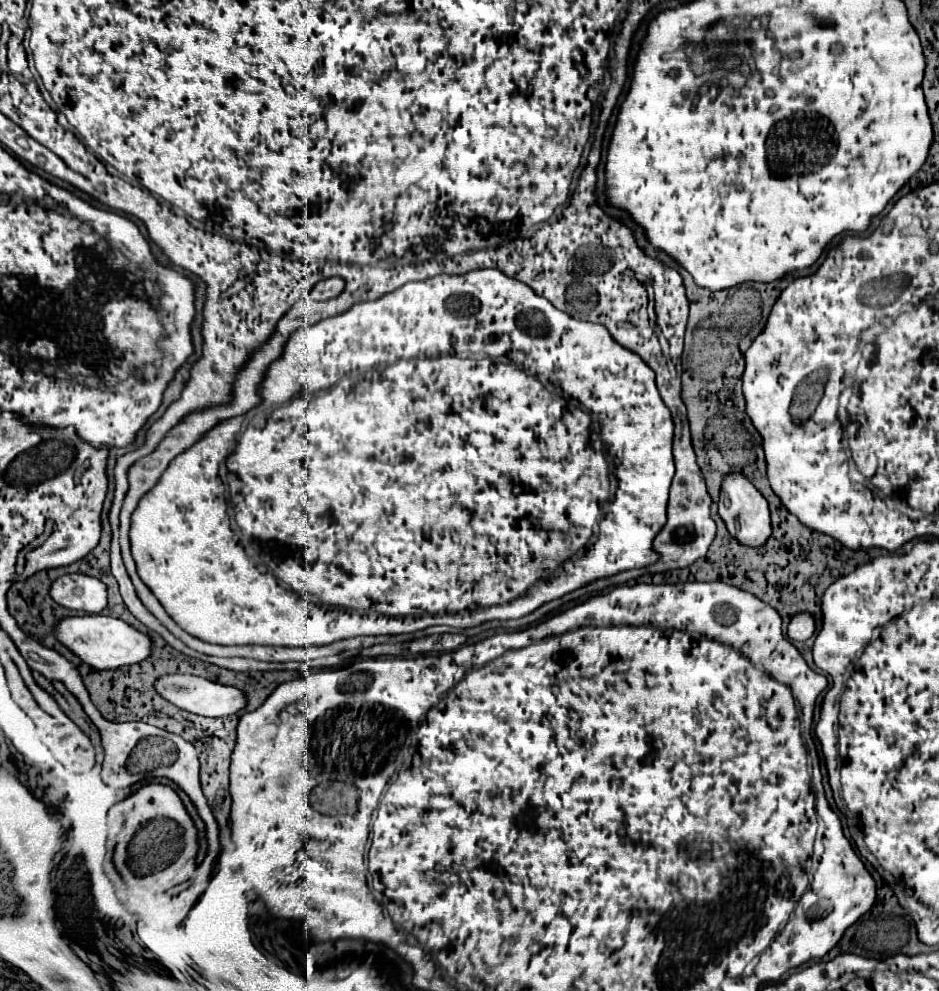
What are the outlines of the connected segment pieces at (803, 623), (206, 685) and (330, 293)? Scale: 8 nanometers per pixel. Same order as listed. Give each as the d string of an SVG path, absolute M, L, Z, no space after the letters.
M797 613L789 627L787 627L787 637L791 641L807 641L811 635L815 633L815 621L813 621L813 615L811 613Z
M165 675L157 679L157 691L163 695L169 703L191 711L195 715L203 717L225 717L225 715L235 715L247 705L247 697L241 689L235 689L231 685L221 685L215 681L209 681L205 677L195 677L195 675Z
M329 277L329 279L323 279L319 281L313 291L309 293L309 297L313 301L329 301L337 295L341 295L341 291L345 289L345 281L341 277Z

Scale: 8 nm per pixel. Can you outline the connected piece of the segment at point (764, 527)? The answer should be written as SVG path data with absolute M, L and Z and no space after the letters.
M725 477L723 479L719 515L725 521L729 535L733 535L745 547L761 547L771 537L771 519L769 519L767 501L745 477Z

